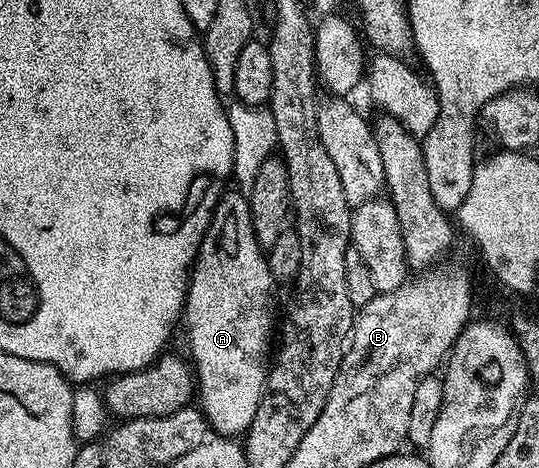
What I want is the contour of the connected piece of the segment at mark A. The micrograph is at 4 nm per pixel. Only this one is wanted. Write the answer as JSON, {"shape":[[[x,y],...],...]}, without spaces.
{"shape":[[[240,191],[222,193],[201,240],[197,260],[193,262],[183,310],[184,336],[195,366],[195,393],[199,401],[201,397],[199,408],[208,417],[214,434],[223,437],[244,434],[255,419],[255,411],[259,411],[259,403],[265,398],[265,379],[271,364],[269,340],[275,337],[273,312],[277,309],[277,289],[279,283],[269,270],[266,250],[255,239],[248,196]]]}

